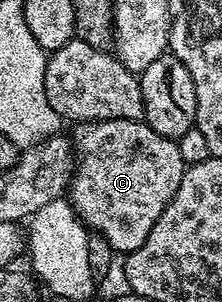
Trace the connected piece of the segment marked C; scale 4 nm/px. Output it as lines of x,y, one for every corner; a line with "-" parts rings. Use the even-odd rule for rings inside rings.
108,120
107,122
80,122
73,127
72,145
76,151
76,165
68,187
68,201
81,218
83,225
93,233
104,236
119,255
131,254
152,232
152,224
160,220
160,212
168,208
176,188
187,177
186,161
180,156
180,148
173,138
152,132
145,121

